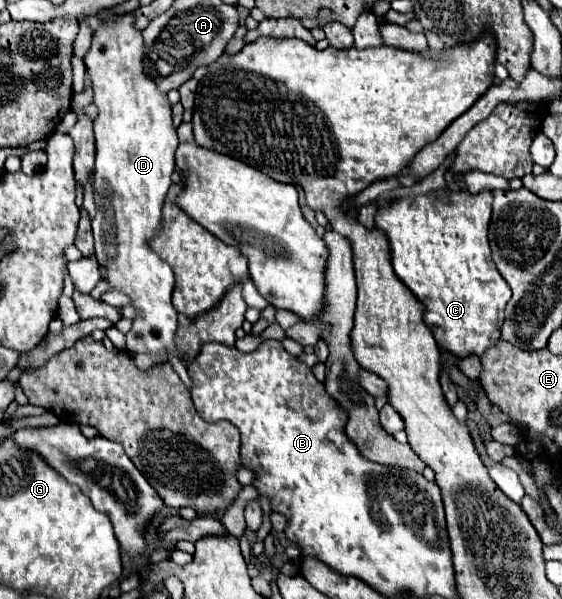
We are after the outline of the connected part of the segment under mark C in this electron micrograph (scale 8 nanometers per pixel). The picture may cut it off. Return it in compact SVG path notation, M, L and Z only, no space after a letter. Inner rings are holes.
M448 191L450 203L442 203L428 193L416 199L398 199L392 205L378 209L376 227L390 239L392 265L398 279L424 303L426 323L436 333L438 347L446 353L464 359L468 355L482 355L500 339L500 325L504 323L504 307L512 295L508 283L498 273L488 243L488 223L492 207L492 191L470 195L468 191Z

